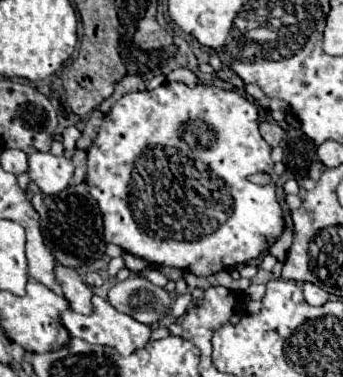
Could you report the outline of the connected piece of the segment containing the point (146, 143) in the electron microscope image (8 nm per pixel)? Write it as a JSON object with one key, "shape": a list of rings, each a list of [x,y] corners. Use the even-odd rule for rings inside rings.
{"shape":[[[165,82],[157,90],[125,94],[121,100],[117,100],[111,106],[109,114],[103,118],[99,134],[97,134],[95,142],[91,144],[91,148],[87,150],[87,156],[89,156],[89,160],[87,160],[87,184],[89,184],[91,196],[97,200],[99,208],[103,212],[105,240],[121,246],[125,252],[129,252],[133,256],[145,258],[151,264],[181,268],[181,270],[191,272],[195,276],[213,276],[221,270],[229,270],[229,268],[235,268],[235,266],[245,264],[249,260],[255,260],[261,252],[269,250],[277,242],[277,238],[281,236],[281,232],[285,228],[283,210],[281,210],[277,196],[275,196],[279,176],[273,170],[275,164],[271,160],[271,146],[263,140],[263,136],[259,132],[259,110],[251,100],[247,100],[245,96],[241,96],[233,90],[223,90],[223,88],[207,86],[207,84],[197,84],[197,86],[189,88],[181,82]],[[257,172],[269,174],[271,182],[265,184],[265,186],[253,184],[251,176],[257,174]]]}

